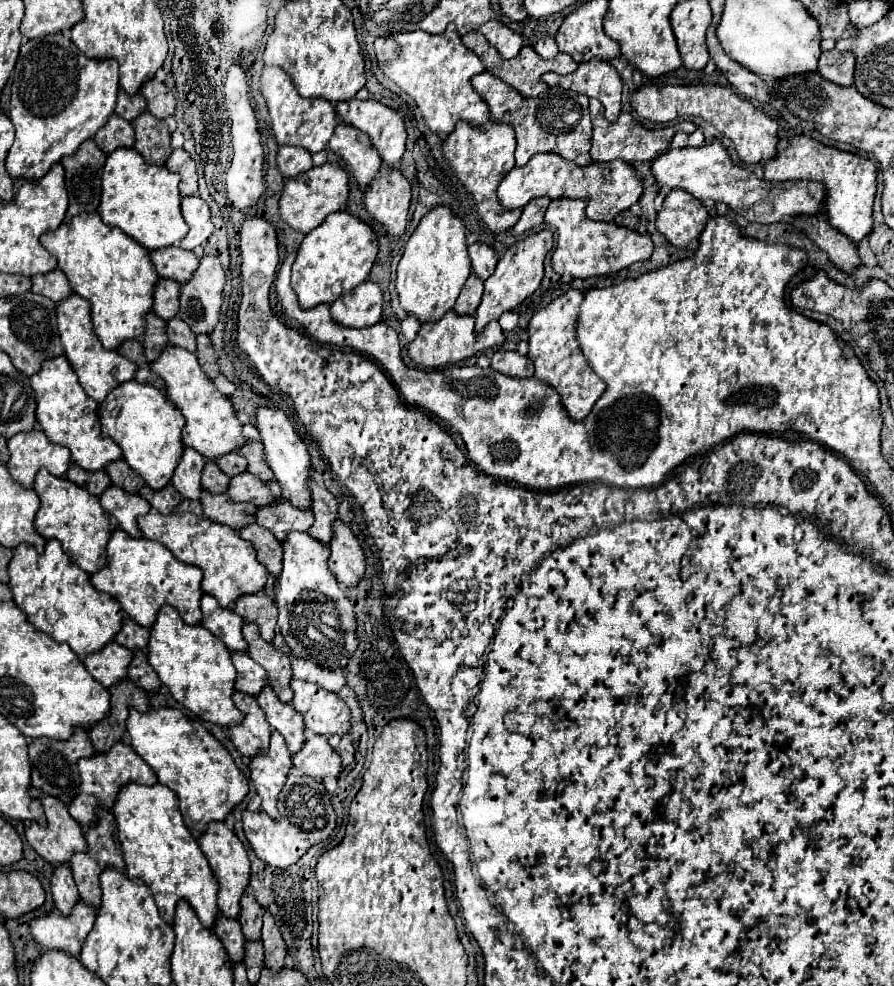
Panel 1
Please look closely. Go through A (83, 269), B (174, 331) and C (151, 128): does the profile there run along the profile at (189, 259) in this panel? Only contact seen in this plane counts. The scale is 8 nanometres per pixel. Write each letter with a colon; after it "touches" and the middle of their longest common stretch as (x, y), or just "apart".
A: touches (152, 264)
B: apart
C: apart

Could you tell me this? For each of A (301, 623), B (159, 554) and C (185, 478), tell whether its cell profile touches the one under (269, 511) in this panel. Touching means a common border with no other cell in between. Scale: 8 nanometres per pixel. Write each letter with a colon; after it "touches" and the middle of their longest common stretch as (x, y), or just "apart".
A: touches (294, 530)
B: apart
C: apart

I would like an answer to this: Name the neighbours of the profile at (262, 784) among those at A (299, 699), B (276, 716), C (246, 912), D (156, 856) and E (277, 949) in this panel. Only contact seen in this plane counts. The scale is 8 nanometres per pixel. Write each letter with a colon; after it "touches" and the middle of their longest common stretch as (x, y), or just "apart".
A: apart
B: touches (284, 740)
C: apart
D: apart
E: apart

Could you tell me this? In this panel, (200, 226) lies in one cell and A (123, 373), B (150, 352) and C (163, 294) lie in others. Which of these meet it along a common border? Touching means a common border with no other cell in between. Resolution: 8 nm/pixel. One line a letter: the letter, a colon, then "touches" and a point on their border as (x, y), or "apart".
A: apart
B: apart
C: apart

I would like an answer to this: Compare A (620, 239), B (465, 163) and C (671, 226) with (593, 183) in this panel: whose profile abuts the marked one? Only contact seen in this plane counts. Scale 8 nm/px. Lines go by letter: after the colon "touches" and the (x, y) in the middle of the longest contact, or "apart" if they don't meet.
A: touches (584, 209)
B: touches (497, 196)
C: apart

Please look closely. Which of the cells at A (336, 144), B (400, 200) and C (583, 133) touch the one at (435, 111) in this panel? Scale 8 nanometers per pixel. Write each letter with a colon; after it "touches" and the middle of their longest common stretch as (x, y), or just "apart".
A: apart
B: apart
C: touches (479, 94)

